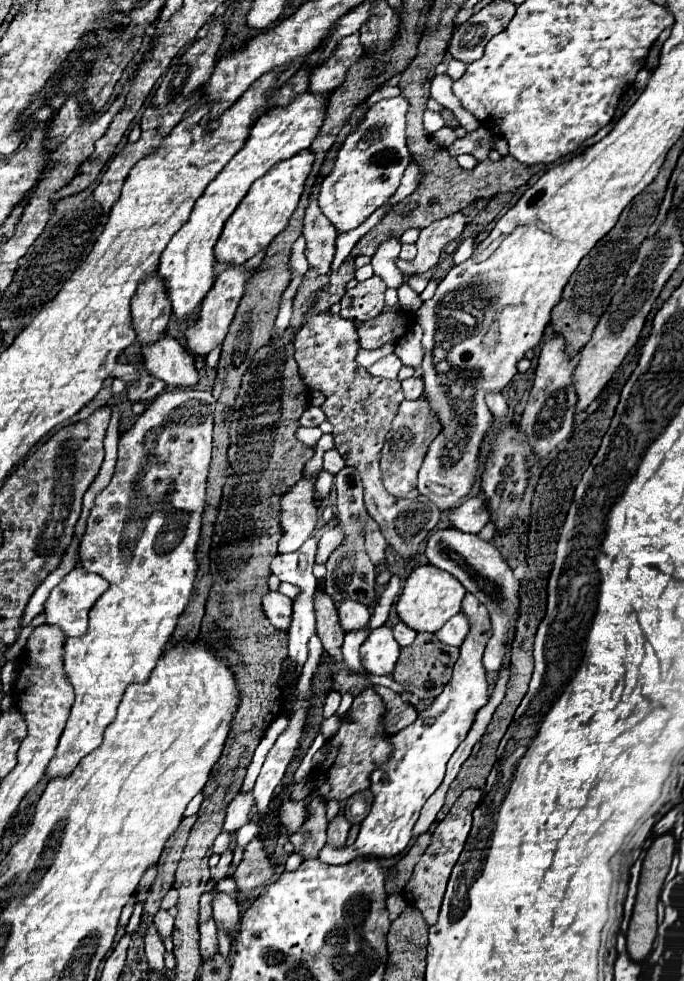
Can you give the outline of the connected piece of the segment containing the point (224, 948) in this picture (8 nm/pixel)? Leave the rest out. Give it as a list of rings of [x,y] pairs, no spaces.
[[[217,924],[217,930],[219,953],[224,958],[227,958],[231,950],[230,937],[226,934],[226,932],[223,930],[223,927],[220,924]]]

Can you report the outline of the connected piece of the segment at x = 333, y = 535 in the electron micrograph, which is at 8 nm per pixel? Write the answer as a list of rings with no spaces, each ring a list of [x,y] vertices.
[[[333,528],[329,532],[325,532],[321,538],[319,538],[319,544],[317,544],[317,556],[315,556],[315,562],[317,564],[325,564],[329,554],[341,544],[343,536],[339,532],[339,528]]]

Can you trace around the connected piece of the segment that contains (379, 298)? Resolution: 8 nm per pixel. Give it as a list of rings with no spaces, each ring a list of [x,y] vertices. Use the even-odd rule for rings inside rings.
[[[371,276],[365,282],[359,282],[355,288],[347,290],[341,300],[341,316],[347,320],[361,322],[379,316],[385,308],[385,290],[387,286],[379,276]]]

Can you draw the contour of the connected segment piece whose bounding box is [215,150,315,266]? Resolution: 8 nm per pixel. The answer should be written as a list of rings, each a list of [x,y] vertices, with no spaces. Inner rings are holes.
[[[309,150],[299,152],[293,158],[279,162],[265,176],[261,176],[259,180],[253,182],[247,196],[239,202],[233,216],[225,222],[221,238],[215,244],[217,262],[239,266],[239,264],[247,262],[249,258],[253,258],[255,254],[259,254],[261,250],[265,250],[271,244],[273,236],[287,228],[287,224],[299,204],[299,198],[305,188],[305,180],[311,172],[313,160],[315,160],[315,156]]]

